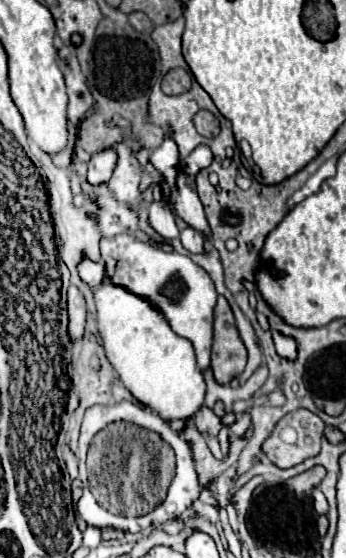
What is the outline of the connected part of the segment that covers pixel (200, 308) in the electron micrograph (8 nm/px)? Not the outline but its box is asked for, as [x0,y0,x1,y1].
[100,235,218,369]

